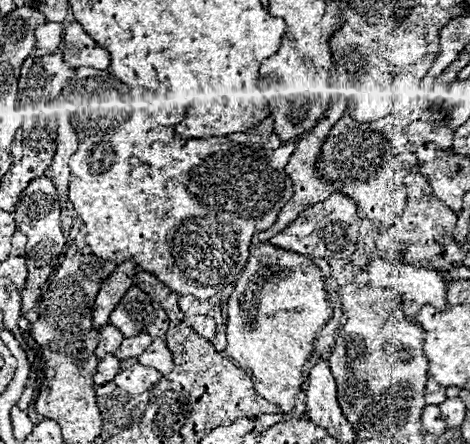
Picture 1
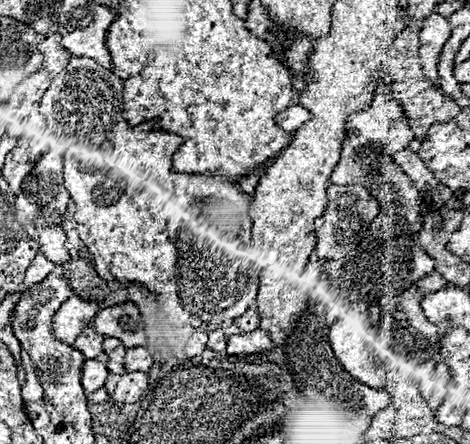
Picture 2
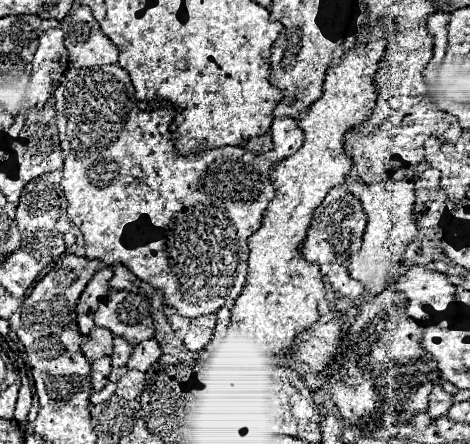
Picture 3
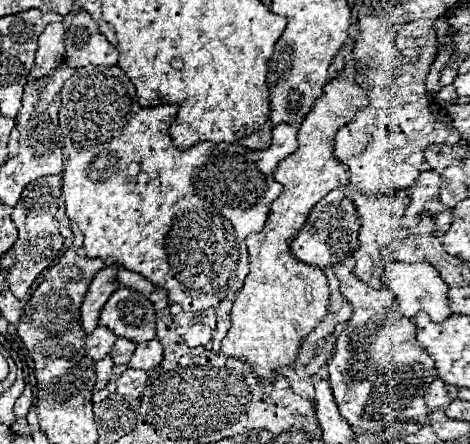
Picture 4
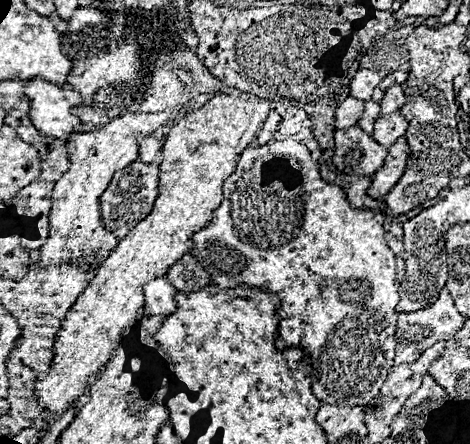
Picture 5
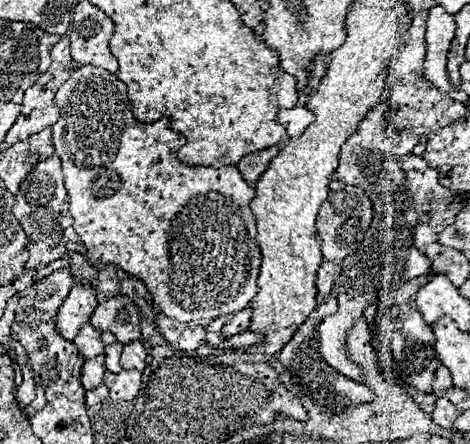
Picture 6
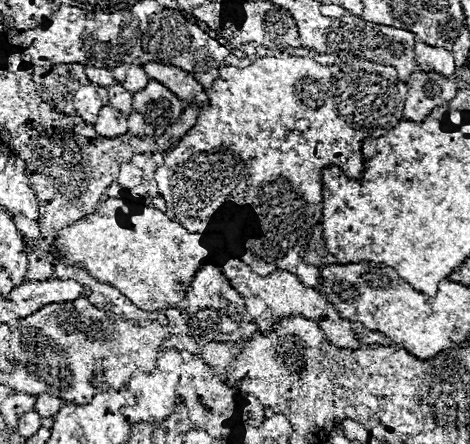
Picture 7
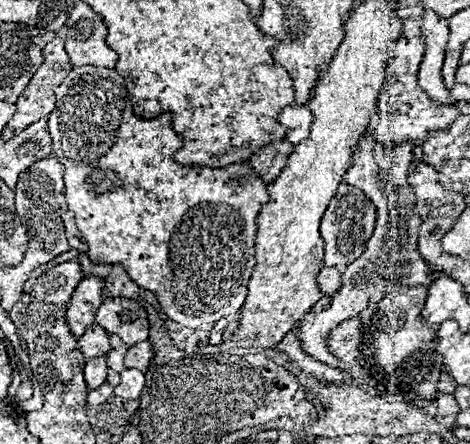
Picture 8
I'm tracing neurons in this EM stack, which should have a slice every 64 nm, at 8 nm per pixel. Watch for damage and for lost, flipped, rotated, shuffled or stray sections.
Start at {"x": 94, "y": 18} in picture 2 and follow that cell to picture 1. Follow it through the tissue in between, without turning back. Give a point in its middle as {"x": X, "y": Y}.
{"x": 80, "y": 50}

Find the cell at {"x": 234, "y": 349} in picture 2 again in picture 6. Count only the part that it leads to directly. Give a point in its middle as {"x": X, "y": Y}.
{"x": 246, "y": 339}

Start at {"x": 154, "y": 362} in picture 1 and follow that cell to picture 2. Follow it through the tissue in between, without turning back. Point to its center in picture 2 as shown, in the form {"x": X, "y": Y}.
{"x": 138, "y": 359}

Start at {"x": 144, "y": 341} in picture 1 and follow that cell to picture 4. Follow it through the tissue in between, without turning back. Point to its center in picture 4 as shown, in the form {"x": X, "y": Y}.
{"x": 123, "y": 349}

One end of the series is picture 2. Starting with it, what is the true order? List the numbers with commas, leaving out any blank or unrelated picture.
2, 6, 8, 5, 3, 4, 7, 1

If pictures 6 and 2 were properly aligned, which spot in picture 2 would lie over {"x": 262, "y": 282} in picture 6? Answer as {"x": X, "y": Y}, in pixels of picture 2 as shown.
{"x": 259, "y": 284}

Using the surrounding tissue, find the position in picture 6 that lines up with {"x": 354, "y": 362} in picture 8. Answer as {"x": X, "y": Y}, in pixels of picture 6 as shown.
{"x": 354, "y": 367}

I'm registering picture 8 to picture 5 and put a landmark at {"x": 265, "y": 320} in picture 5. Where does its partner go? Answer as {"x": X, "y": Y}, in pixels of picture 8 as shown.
{"x": 184, "y": 132}

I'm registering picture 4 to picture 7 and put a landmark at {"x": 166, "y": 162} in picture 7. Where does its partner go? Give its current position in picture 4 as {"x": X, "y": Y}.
{"x": 182, "y": 297}

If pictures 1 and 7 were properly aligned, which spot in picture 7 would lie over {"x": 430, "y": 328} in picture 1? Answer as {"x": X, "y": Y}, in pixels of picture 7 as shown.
{"x": 117, "y": 400}

